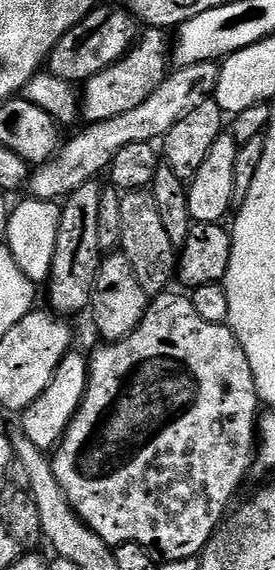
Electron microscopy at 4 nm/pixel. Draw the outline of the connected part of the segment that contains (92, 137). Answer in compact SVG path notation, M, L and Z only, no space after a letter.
M214 61L199 62L170 71L159 90L155 90L147 102L135 106L135 110L127 110L127 114L119 114L119 118L107 118L107 122L89 124L78 136L70 140L68 137L48 162L32 169L27 185L28 195L39 200L60 201L79 190L79 186L97 180L100 172L102 175L108 169L109 163L123 146L131 146L131 142L160 141L171 130L171 126L183 118L183 114L191 114L195 106L203 106L203 102L211 99L216 93L220 73L220 67Z

